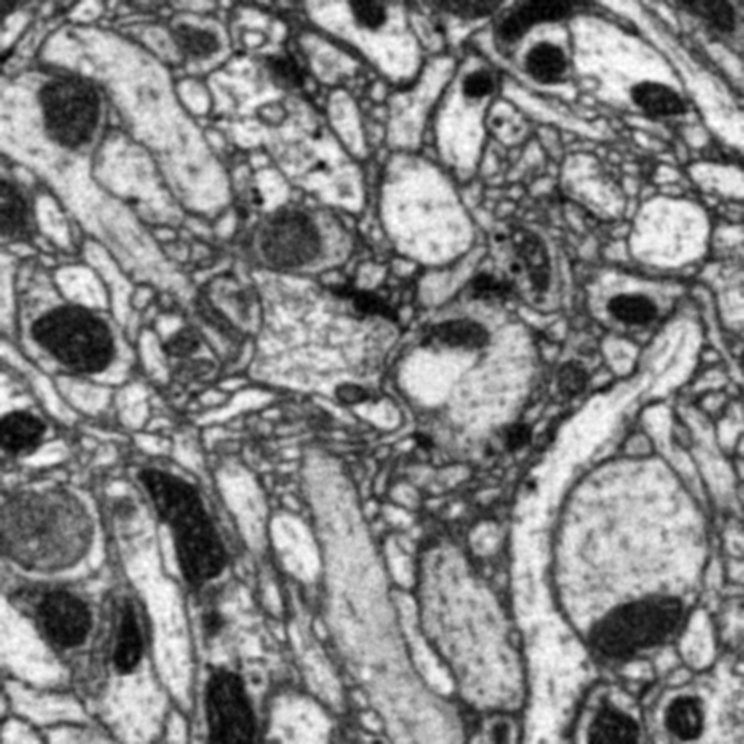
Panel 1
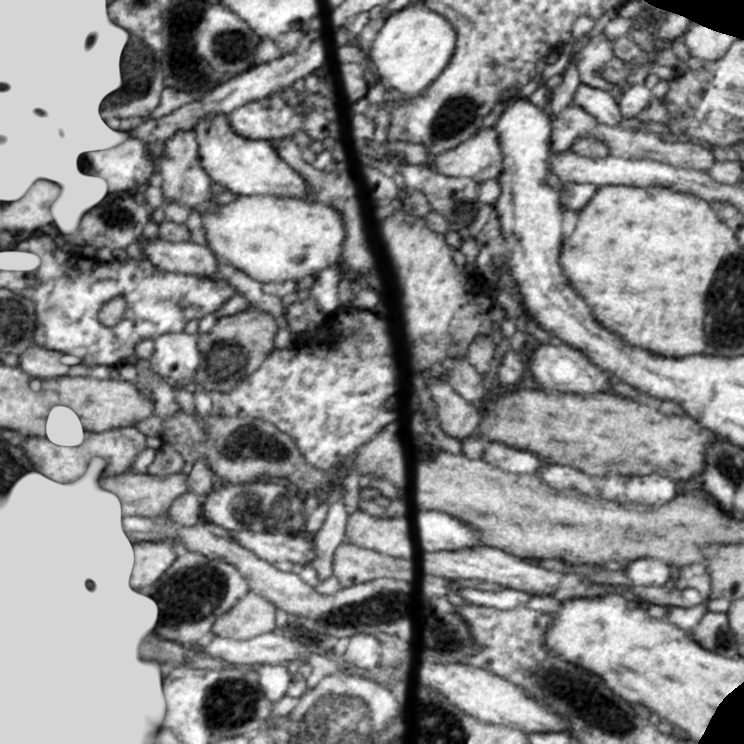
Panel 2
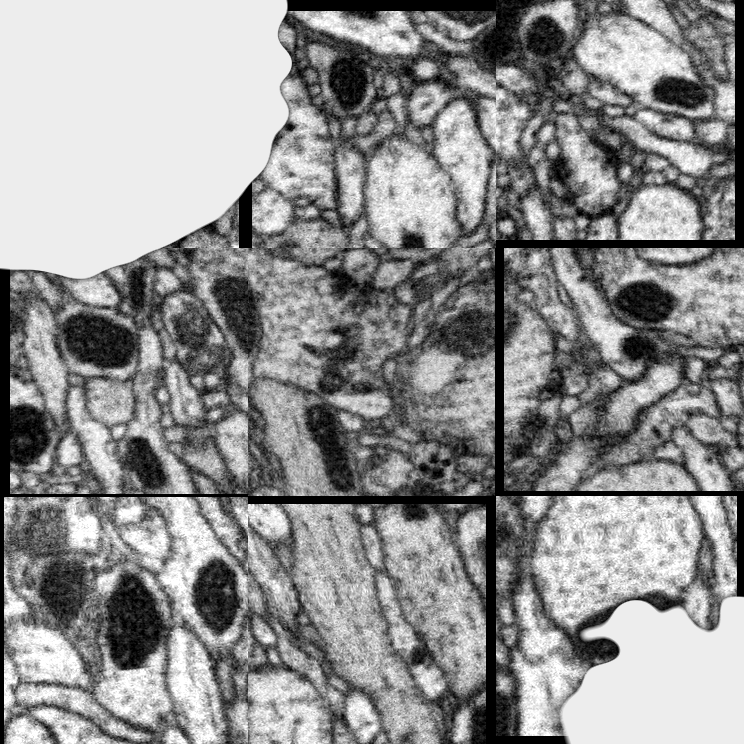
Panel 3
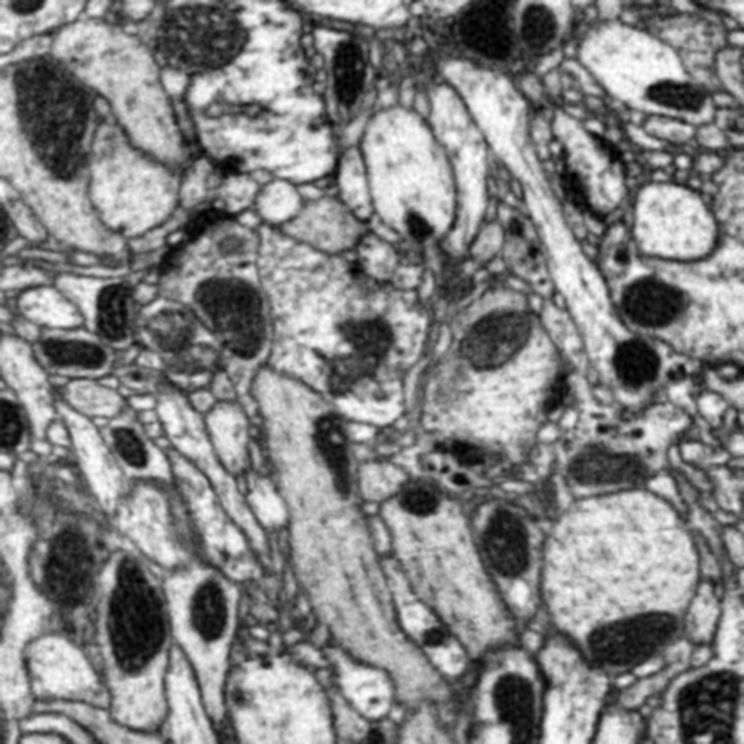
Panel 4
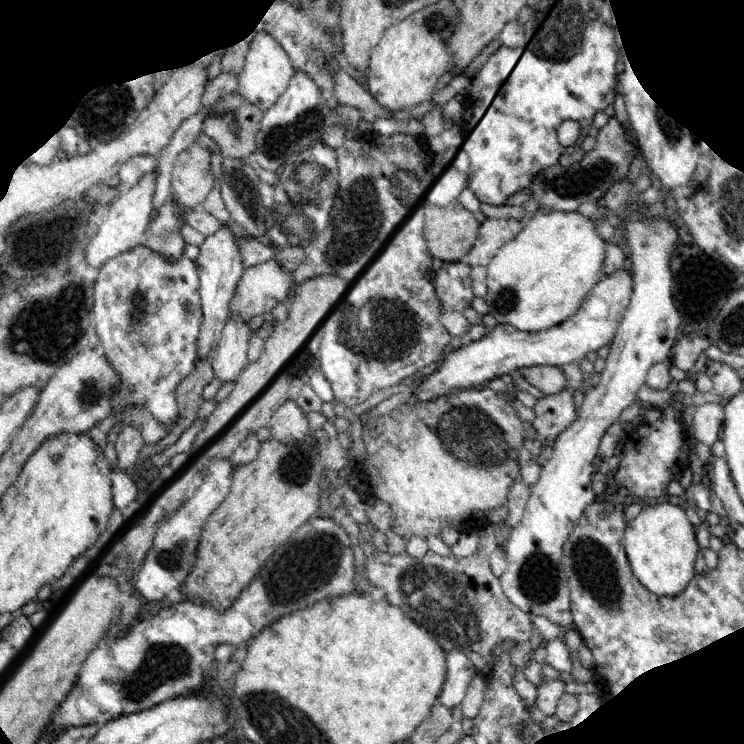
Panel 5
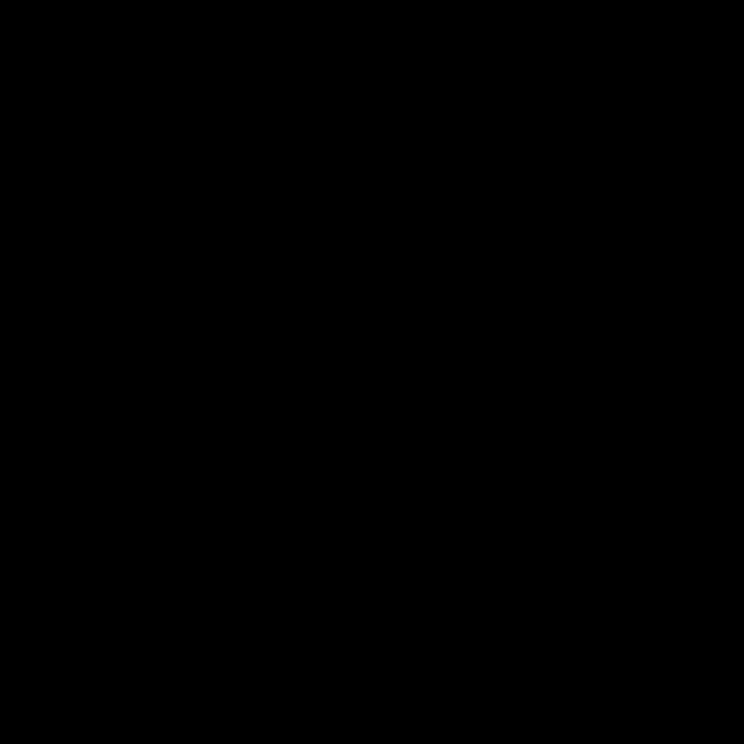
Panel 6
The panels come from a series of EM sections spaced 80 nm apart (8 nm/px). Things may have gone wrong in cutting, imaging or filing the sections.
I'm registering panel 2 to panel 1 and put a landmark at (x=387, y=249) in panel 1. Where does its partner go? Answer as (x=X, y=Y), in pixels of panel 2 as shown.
(x=297, y=288)

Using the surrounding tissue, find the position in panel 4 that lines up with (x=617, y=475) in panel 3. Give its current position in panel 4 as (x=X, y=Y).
(x=603, y=498)

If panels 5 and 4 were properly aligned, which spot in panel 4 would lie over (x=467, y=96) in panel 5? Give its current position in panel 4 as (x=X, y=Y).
(x=195, y=147)

